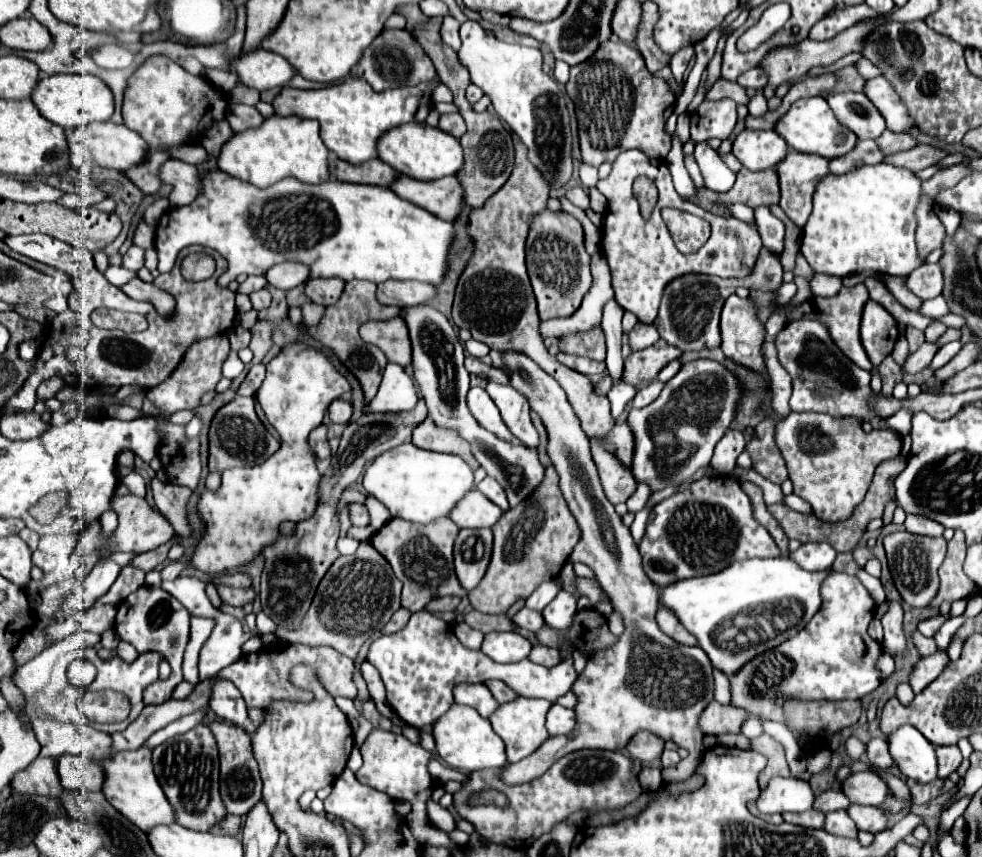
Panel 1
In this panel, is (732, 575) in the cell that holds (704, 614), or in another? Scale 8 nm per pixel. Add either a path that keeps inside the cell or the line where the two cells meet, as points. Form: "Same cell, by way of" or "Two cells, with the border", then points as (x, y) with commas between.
Same cell, by way of (719, 593)

